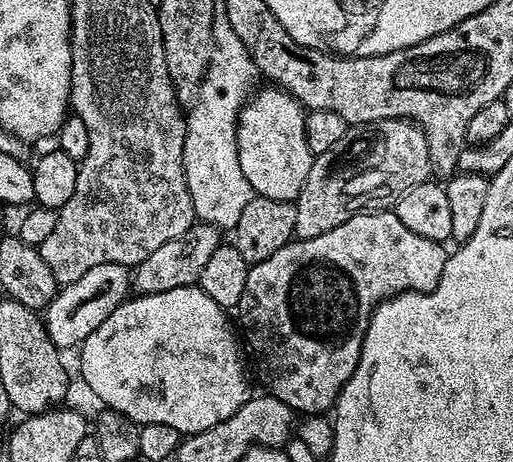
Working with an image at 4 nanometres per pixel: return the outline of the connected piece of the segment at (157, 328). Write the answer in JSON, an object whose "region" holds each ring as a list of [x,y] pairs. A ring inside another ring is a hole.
{"region":[[[197,286],[164,290],[164,294],[131,295],[80,346],[82,380],[102,406],[124,414],[139,426],[163,424],[183,434],[208,430],[224,422],[224,418],[232,418],[252,392],[238,353],[239,337],[236,332],[234,337],[226,316],[227,309],[212,302]]]}

